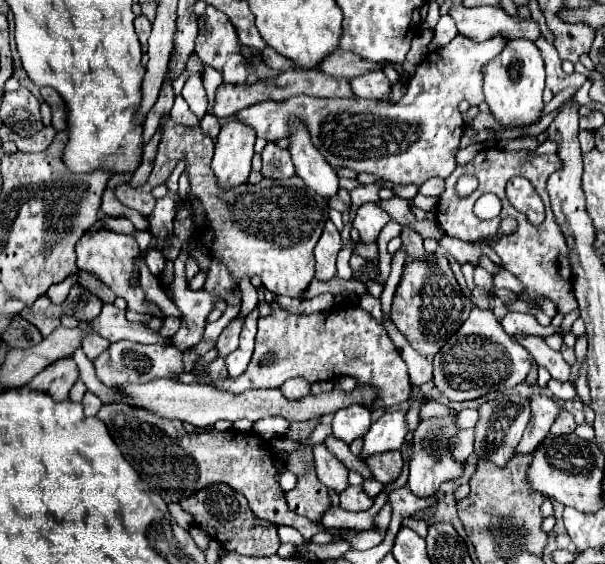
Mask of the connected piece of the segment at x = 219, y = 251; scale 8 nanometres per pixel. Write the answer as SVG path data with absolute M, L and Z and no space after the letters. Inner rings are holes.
M166 118L162 124L162 140L158 144L154 168L144 186L132 188L130 184L118 184L114 188L116 198L134 208L142 216L150 216L156 198L152 190L158 184L166 184L172 170L186 156L186 174L190 182L190 194L200 202L206 220L204 226L212 232L210 256L218 258L230 270L230 276L240 284L244 276L260 276L266 290L272 294L286 294L298 298L314 278L314 246L328 220L328 204L316 192L310 192L298 176L292 178L262 178L258 184L244 182L236 190L222 190L210 168L214 156L214 142L202 132L200 126L182 126Z

